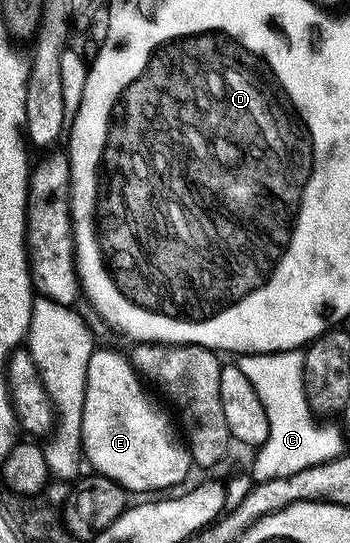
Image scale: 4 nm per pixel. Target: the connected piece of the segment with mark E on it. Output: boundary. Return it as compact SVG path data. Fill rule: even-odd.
M95 348L92 359L88 359L82 451L95 474L112 479L131 494L158 495L161 489L180 484L192 470L192 462L172 417L170 422L145 388L125 352Z

